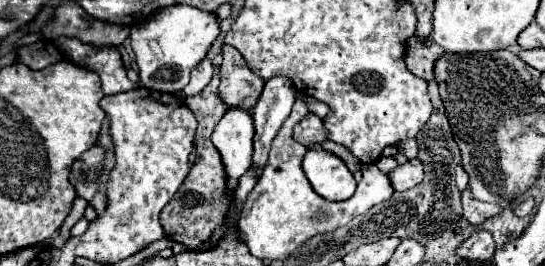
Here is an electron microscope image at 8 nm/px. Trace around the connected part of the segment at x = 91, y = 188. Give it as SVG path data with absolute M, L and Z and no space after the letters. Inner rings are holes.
M93 146L87 152L83 152L71 168L69 180L77 192L77 196L91 200L97 192L97 180L99 180L99 168L103 162L103 148Z

